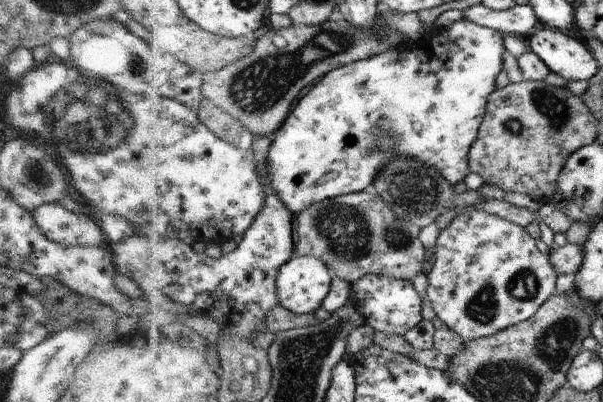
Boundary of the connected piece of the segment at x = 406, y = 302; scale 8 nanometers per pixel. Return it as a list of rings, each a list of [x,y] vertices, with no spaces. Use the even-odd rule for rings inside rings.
[[[372,273],[353,283],[353,287],[358,293],[358,301],[362,304],[366,323],[376,331],[404,336],[421,323],[421,298],[411,282]]]

